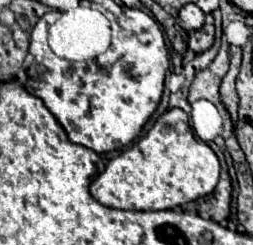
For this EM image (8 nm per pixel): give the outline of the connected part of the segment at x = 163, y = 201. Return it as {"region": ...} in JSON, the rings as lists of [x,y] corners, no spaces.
{"region":[[[170,108],[164,112],[156,124],[150,128],[150,132],[134,142],[130,148],[120,152],[116,158],[112,158],[102,174],[96,176],[96,180],[90,184],[90,194],[108,208],[122,208],[122,210],[170,210],[176,206],[182,206],[186,202],[192,202],[200,196],[210,194],[218,184],[220,174],[220,162],[212,148],[198,140],[188,124],[188,114],[178,108]]]}

